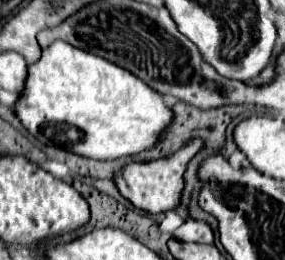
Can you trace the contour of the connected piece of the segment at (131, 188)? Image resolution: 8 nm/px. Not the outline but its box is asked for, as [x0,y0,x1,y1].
[113,139,203,213]

